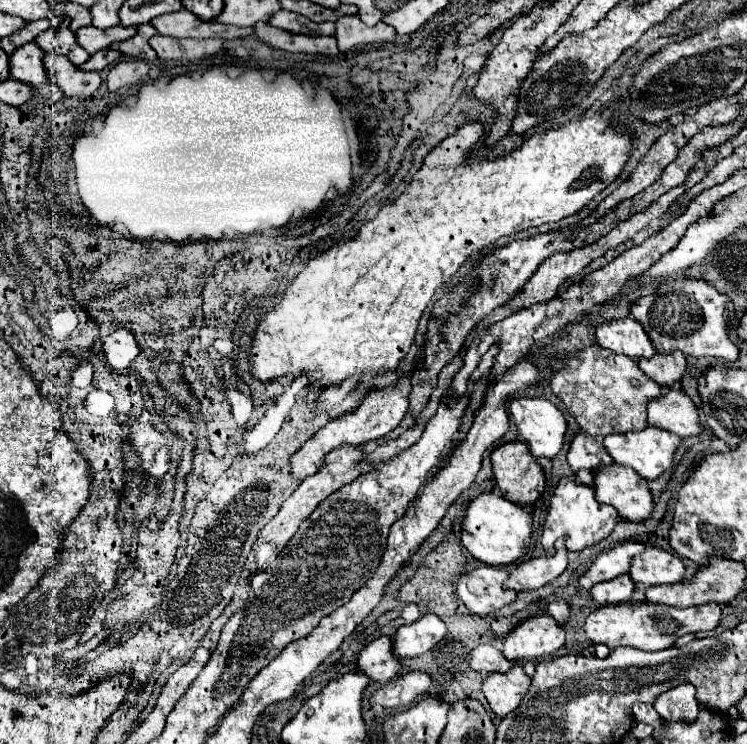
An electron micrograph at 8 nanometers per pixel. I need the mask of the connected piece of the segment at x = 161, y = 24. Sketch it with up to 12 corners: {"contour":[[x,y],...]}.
{"contour":[[185,8],[151,20],[173,38],[243,38],[253,28],[199,20]]}

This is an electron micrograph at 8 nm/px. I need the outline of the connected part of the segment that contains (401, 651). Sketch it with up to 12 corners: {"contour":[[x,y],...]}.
{"contour":[[435,614],[403,624],[391,636],[399,658],[431,650],[447,628]]}

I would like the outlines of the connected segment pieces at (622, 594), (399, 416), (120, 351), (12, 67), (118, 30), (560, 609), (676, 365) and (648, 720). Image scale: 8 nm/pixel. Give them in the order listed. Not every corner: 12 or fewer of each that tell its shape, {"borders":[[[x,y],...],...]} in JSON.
{"borders":[[[627,574],[595,584],[589,598],[601,606],[631,600],[635,584]],[[411,374],[371,392],[355,412],[323,426],[289,458],[293,478],[325,454],[389,434],[409,406]],[[121,328],[103,340],[113,370],[125,370],[139,354],[135,336]],[[23,44],[9,56],[9,76],[29,86],[49,80],[45,52]],[[135,26],[79,28],[77,42],[89,54],[135,36]],[[553,600],[547,612],[557,620],[569,618],[569,606],[563,600]],[[683,352],[639,358],[637,366],[661,388],[681,380]],[[635,704],[633,718],[659,728],[661,716],[653,704]]]}

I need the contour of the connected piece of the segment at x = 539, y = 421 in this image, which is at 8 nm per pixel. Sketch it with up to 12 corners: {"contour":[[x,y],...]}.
{"contour":[[513,398],[519,438],[535,458],[559,454],[567,420],[545,398]]}

